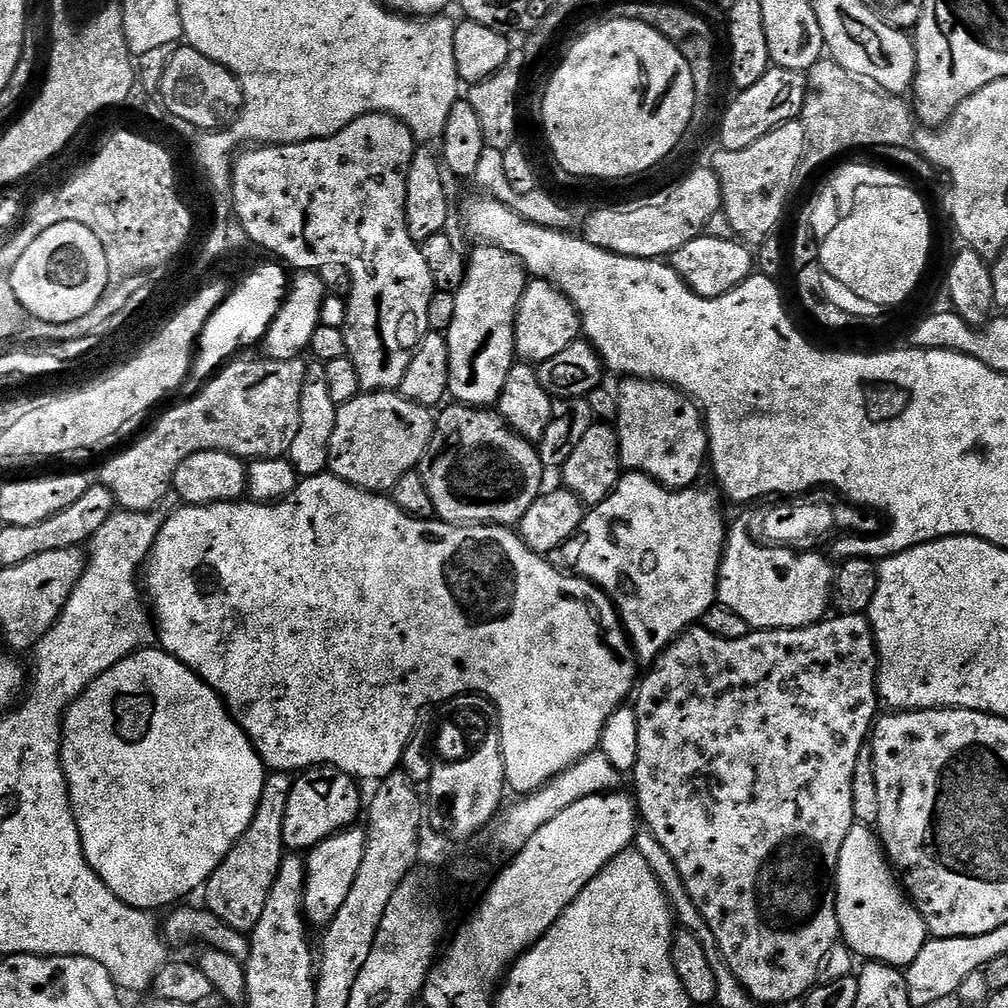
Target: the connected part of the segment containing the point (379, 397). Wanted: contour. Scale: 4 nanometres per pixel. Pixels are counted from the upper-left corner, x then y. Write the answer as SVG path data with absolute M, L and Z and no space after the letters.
M396 390L361 391L360 395L336 409L328 472L364 492L391 493L392 488L398 486L398 478L423 465L435 429L436 416L429 405L408 400Z

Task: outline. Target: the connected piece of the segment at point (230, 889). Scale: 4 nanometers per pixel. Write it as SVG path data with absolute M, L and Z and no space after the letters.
M272 774L265 779L258 810L254 810L254 818L250 826L246 826L246 834L238 838L238 842L230 850L228 857L220 863L218 870L214 870L214 874L202 889L206 908L226 927L233 928L235 931L250 934L254 926L258 926L258 918L262 918L262 910L266 907L266 898L270 898L270 886L274 886L274 878L278 878L280 864L286 855L282 826L286 822L286 802L290 802L290 790L293 783L293 777L288 774Z

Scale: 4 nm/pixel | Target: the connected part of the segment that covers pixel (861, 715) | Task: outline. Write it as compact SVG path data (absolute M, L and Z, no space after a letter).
M833 615L825 618L818 624L812 624L809 628L774 628L771 630L752 630L747 636L737 640L723 640L714 634L710 634L703 626L693 626L686 632L680 633L659 658L651 665L648 677L641 679L638 691L634 696L634 707L636 709L636 721L638 722L638 762L634 769L636 776L636 792L634 791L634 803L638 809L639 819L643 827L650 832L654 839L661 844L666 854L673 859L674 866L681 875L681 881L685 884L694 906L702 914L706 924L710 928L717 942L717 950L725 966L733 972L734 978L758 1005L760 1004L788 1004L791 1000L799 1001L807 997L813 988L817 987L821 979L821 968L830 950L841 939L840 923L836 913L836 871L838 870L838 854L842 854L842 842L846 842L846 834L850 834L854 823L854 810L852 809L852 779L854 778L854 766L858 762L858 754L866 747L866 741L870 736L870 729L877 719L876 704L878 705L878 689L876 677L878 675L878 649L876 647L876 636L872 632L872 625L868 623L867 615L842 616Z

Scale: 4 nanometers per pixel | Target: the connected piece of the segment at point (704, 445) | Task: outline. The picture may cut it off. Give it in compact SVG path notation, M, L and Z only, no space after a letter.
M631 378L625 379L624 384L618 389L619 404L617 406L617 416L614 421L614 427L618 438L620 439L620 462L621 465L628 472L642 472L645 476L652 477L653 480L663 484L665 488L671 488L673 490L679 490L682 488L693 487L697 483L696 480L700 476L700 471L706 468L706 461L710 456L710 445L708 442L708 429L706 427L705 421L702 419L702 412L699 407L689 397L685 396L683 392L678 388L672 387L670 384L661 384L654 380L634 380Z

